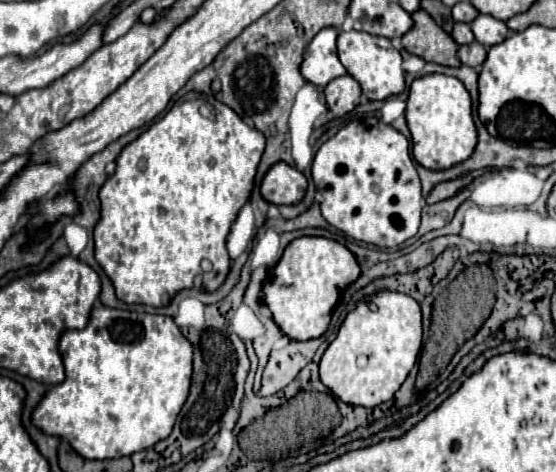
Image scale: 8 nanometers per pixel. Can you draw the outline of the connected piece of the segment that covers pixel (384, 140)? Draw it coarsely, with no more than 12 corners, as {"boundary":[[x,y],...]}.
{"boundary":[[366,117],[318,149],[332,227],[376,247],[418,233],[410,143]]}

